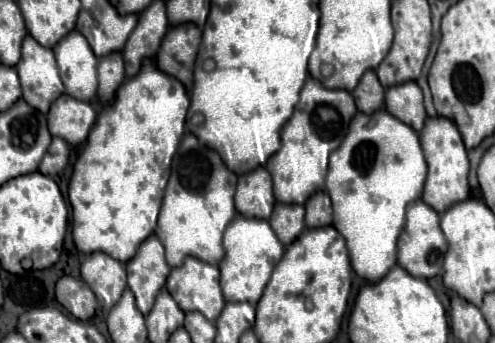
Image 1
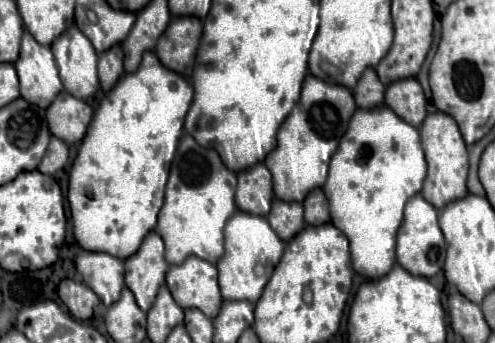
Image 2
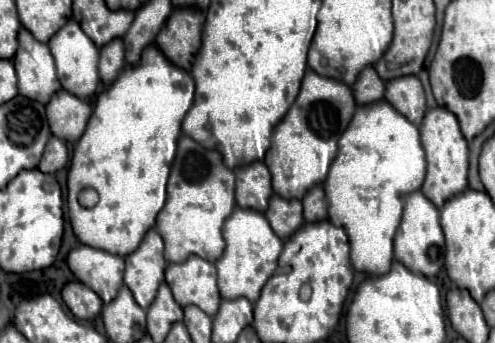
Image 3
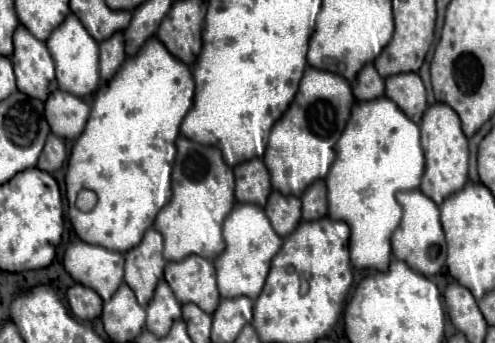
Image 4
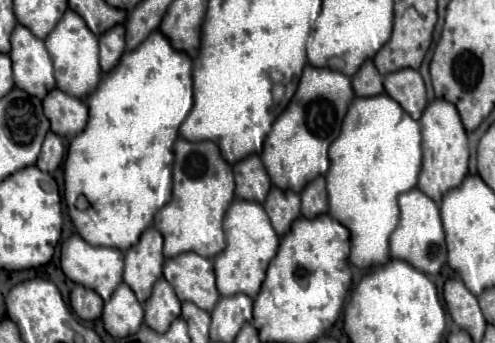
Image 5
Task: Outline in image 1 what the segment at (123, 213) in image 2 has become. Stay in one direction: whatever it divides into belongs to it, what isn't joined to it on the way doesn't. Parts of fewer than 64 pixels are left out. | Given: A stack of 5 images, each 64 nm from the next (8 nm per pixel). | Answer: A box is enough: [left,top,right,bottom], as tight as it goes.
[70,64,188,264]

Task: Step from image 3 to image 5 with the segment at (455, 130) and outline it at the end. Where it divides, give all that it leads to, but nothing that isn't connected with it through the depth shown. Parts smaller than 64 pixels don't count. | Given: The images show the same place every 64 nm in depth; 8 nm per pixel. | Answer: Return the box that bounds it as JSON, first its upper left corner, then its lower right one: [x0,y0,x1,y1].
[418,100,470,204]

